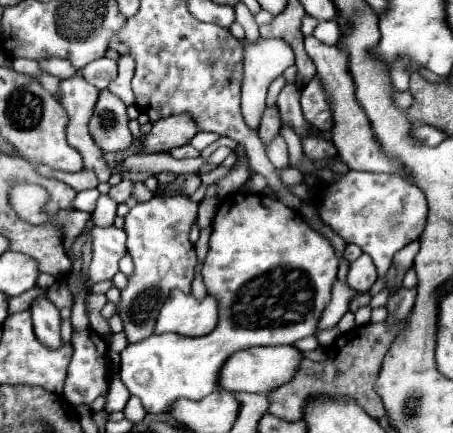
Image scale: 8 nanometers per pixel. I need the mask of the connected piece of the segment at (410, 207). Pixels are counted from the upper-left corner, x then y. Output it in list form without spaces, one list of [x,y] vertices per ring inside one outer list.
[[[350,170],[338,182],[330,184],[328,194],[320,204],[322,220],[340,234],[346,242],[352,242],[368,254],[378,270],[378,282],[370,288],[370,294],[378,294],[384,288],[384,276],[392,264],[392,256],[408,242],[420,238],[428,214],[428,204],[422,190],[416,190],[408,178],[400,174],[374,174]]]

